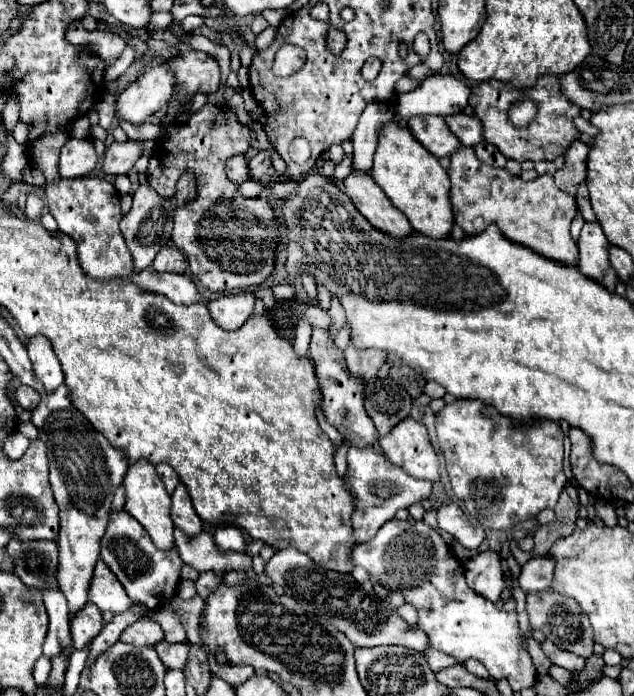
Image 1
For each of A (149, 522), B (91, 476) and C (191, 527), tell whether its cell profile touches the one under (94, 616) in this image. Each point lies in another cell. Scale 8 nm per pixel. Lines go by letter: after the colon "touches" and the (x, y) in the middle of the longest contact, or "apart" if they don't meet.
A: apart
B: touches (80, 609)
C: apart

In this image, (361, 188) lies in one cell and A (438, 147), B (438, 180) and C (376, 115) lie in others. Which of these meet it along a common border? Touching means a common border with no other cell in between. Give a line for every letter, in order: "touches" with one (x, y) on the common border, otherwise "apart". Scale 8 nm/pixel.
A: apart
B: touches (390, 200)
C: touches (360, 170)

